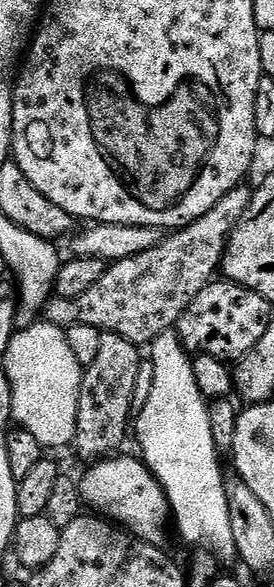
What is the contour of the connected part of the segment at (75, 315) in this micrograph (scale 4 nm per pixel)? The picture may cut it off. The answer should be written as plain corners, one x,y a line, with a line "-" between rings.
249,187
233,188
224,194
224,198
220,198
220,202
216,202
216,206
212,206
212,210
208,210
208,214
193,220
185,228
171,231
161,243
152,246
152,250
113,261
100,282
84,290
84,294
75,300
55,295
45,307
45,319
64,329
74,324
87,324
101,333
120,334
120,338
128,338
128,342
133,344
149,345
150,341
164,334
164,330
177,325
178,319
186,313
200,290
215,283
226,243
248,210
251,195

